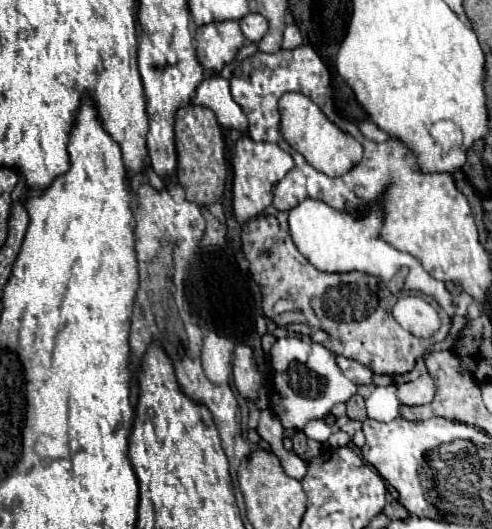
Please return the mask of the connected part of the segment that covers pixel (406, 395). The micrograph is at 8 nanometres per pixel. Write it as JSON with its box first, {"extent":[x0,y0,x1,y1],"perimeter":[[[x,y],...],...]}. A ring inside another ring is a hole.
{"extent":[396,374,434,406],"perimeter":[[[422,374],[412,382],[396,384],[396,398],[406,406],[420,406],[434,398],[434,382],[430,374]]]}

